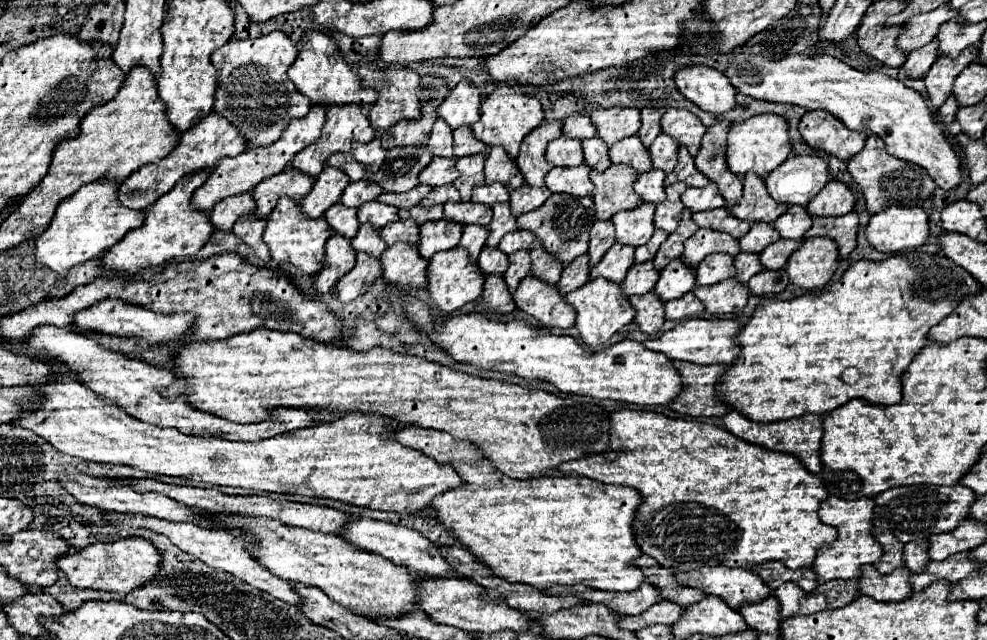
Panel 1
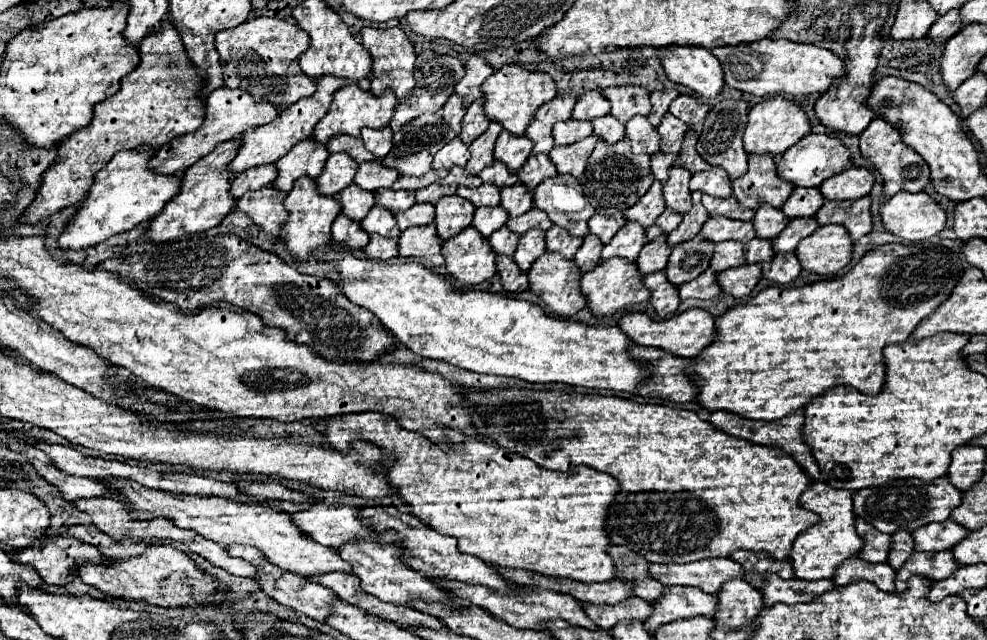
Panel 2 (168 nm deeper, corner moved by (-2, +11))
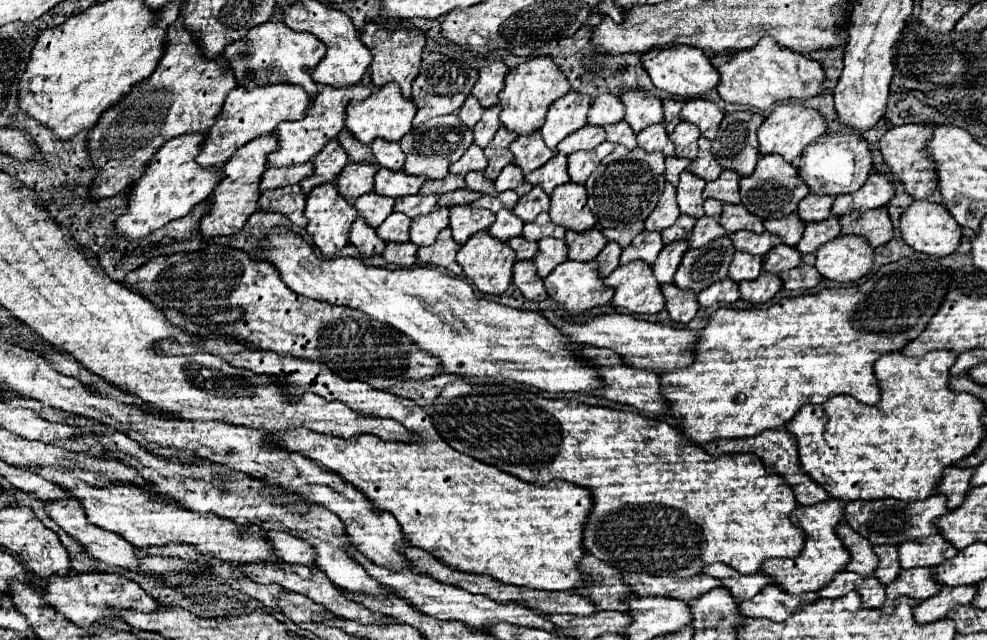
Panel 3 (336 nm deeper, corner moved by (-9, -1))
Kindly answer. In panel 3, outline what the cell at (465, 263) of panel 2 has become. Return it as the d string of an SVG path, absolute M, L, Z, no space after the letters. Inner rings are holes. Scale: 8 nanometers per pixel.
M478 231L468 239L466 245L460 247L456 261L462 265L464 275L482 293L502 295L510 287L516 253L488 231Z

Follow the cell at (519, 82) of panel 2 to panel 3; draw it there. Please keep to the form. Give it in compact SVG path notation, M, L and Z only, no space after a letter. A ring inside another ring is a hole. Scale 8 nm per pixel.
M548 55L534 57L510 69L510 73L506 75L506 85L500 91L500 105L502 105L500 121L506 129L512 129L518 135L530 135L532 131L538 131L544 125L548 107L568 91L570 91L570 83L562 73L562 69L554 65L552 57Z

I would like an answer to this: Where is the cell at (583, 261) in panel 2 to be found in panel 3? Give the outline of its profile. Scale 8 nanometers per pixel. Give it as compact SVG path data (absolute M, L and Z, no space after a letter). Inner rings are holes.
M610 241L610 243L598 253L596 261L598 261L598 273L600 273L602 279L606 279L606 277L618 267L620 253L622 253L622 249L620 249L620 245L616 245L614 241Z

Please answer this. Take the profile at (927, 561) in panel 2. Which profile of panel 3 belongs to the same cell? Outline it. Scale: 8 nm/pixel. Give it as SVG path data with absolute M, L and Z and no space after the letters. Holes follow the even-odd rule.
M908 569L908 571L900 571L900 575L886 587L888 597L894 591L896 595L906 595L910 599L916 601L924 601L926 597L932 597L934 593L938 593L938 589L942 589L942 585L936 585L936 581L932 581L932 569Z

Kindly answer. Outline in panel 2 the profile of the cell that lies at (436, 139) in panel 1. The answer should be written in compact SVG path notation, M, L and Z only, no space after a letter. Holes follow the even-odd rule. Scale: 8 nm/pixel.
M451 95L451 97L447 99L447 103L443 105L441 113L443 113L445 123L447 123L455 133L459 133L459 129L461 129L461 119L463 119L463 115L465 115L465 107L463 107L461 99L455 97L455 95Z

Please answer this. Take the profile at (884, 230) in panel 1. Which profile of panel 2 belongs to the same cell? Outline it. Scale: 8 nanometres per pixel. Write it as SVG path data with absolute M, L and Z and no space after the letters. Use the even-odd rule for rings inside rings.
M899 191L879 207L887 233L903 241L923 241L945 227L945 211L925 191Z

